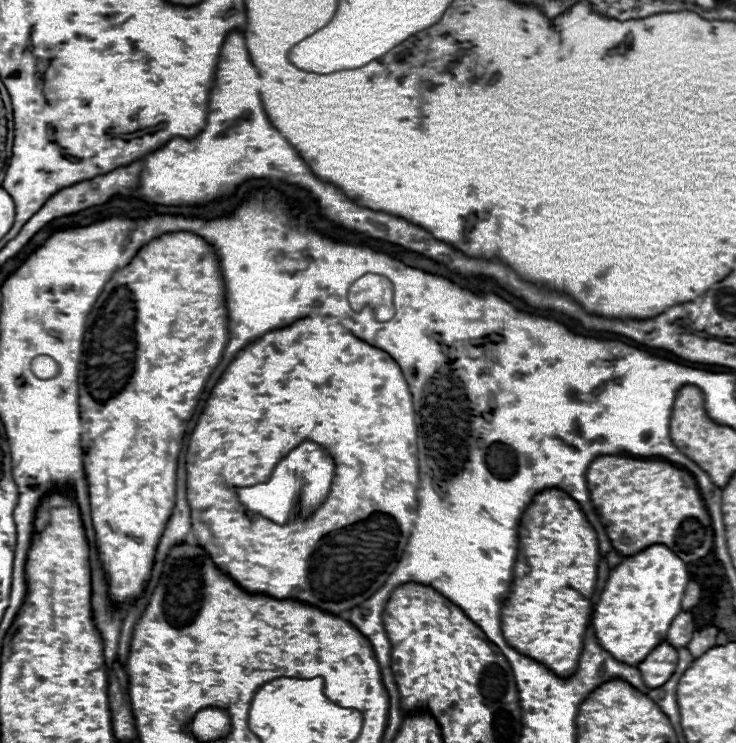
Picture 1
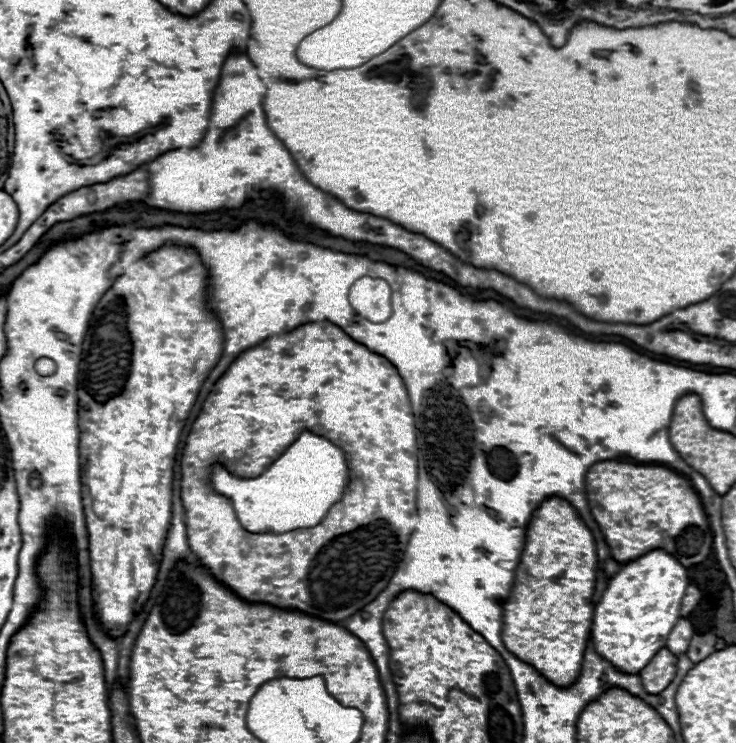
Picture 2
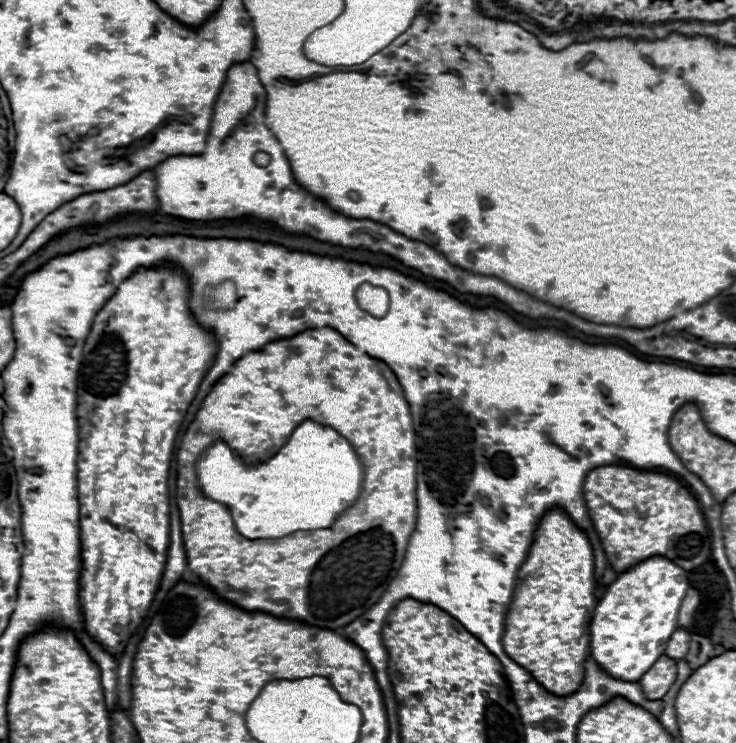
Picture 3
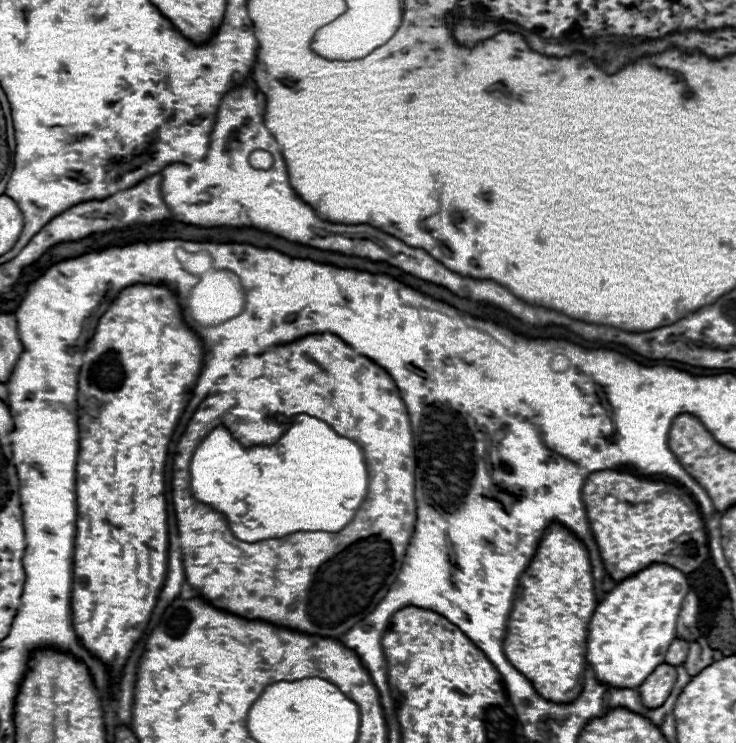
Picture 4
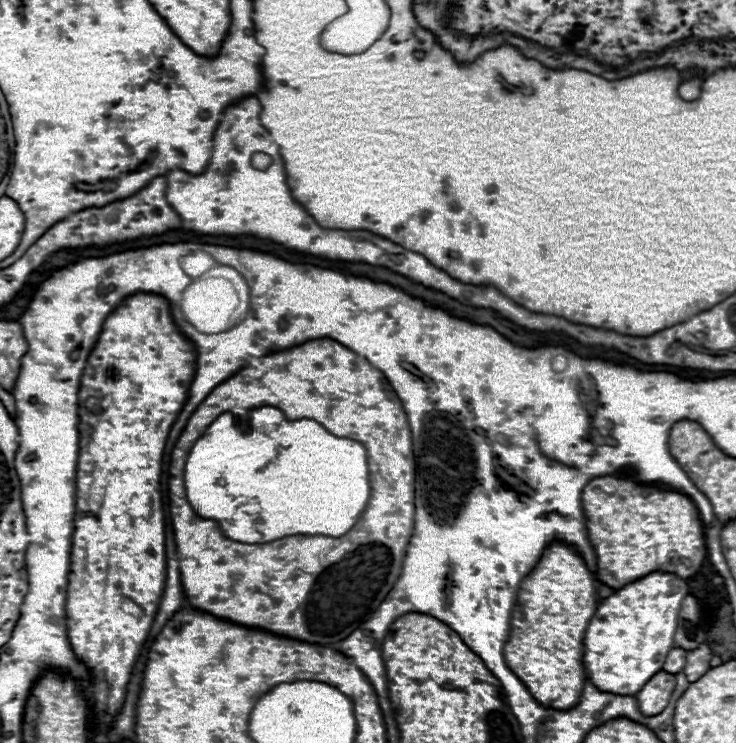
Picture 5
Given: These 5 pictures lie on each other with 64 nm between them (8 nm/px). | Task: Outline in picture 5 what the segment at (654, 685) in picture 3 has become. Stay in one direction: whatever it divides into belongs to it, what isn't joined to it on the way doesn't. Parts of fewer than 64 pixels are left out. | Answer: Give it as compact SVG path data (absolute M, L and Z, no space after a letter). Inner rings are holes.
M664 670L656 672L656 676L652 676L652 680L648 680L648 684L636 694L640 710L646 716L660 714L666 708L668 700L670 700L674 684L676 684L676 676L674 674L664 672Z

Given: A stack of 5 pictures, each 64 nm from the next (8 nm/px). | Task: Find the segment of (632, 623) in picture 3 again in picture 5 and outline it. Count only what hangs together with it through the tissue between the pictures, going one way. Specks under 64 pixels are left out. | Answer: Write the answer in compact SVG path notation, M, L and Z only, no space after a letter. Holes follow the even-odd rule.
M656 570L604 598L584 636L584 668L592 684L612 694L638 694L664 666L666 654L674 646L678 612L686 594L684 578Z

